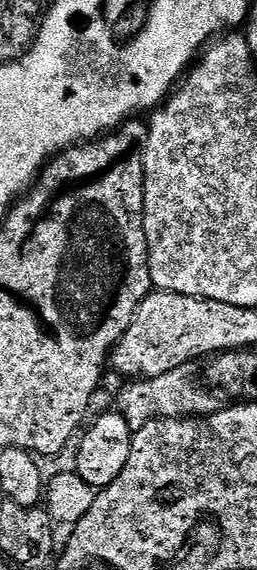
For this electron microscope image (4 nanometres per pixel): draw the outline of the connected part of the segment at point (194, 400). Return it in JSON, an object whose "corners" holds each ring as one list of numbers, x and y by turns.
{"corners":[[194,362,184,363,168,370,167,373,160,374,157,378,142,378,126,382,129,384,120,391,115,407,118,414,127,421,129,430,138,431,151,420,208,417,219,411,220,403,212,402,207,392,199,393,189,385,189,377,195,368]]}

